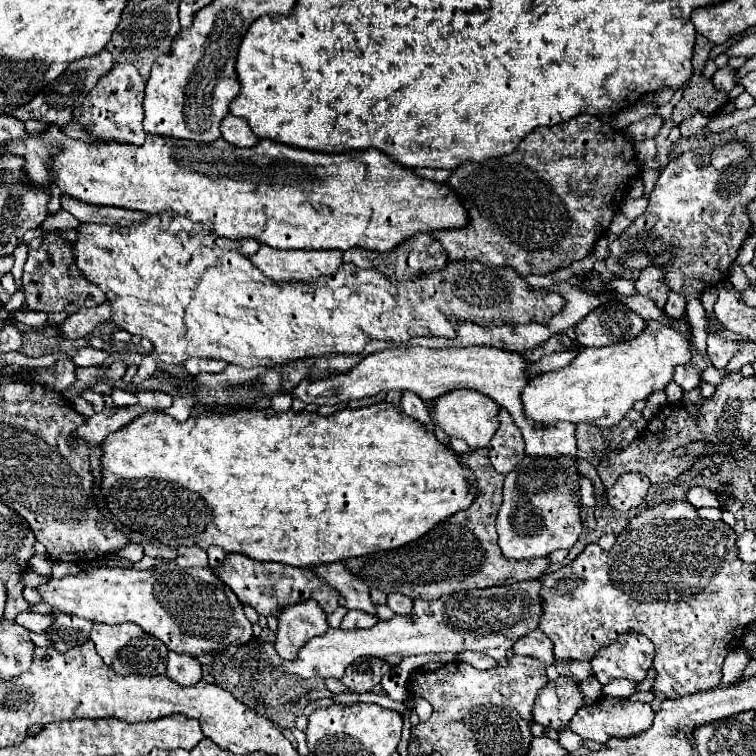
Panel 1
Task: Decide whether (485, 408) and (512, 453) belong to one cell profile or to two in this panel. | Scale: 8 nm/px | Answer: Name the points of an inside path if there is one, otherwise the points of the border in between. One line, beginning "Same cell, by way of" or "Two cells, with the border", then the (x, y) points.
Two cells, with the border (487, 448), (492, 437), (500, 428), (499, 414), (501, 408)

